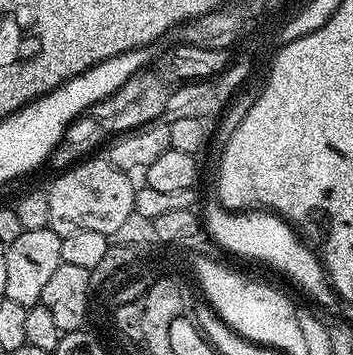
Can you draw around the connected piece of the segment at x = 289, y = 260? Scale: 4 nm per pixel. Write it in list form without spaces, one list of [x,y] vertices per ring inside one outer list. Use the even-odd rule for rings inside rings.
[[[211,195],[201,209],[205,231],[223,249],[247,259],[261,261],[289,277],[294,285],[317,304],[331,309],[337,302],[336,291],[329,282],[320,259],[298,232],[274,212],[253,209],[248,212],[230,211]]]

